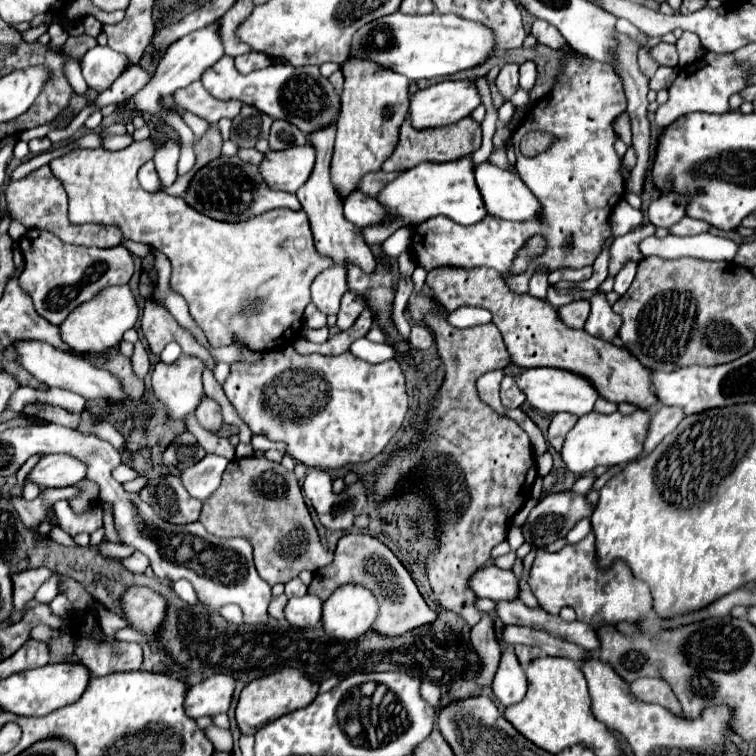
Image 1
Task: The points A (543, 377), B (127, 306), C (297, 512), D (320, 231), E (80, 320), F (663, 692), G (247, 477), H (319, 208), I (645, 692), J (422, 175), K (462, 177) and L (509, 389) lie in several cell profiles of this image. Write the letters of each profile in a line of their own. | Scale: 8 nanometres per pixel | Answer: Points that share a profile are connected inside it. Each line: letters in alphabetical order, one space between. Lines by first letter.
A
B E
C G
D H
F I
J K
L

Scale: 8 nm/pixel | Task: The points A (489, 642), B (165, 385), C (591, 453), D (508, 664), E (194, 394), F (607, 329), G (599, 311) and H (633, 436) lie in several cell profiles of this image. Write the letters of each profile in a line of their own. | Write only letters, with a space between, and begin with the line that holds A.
A
B E
C H
D
F G

